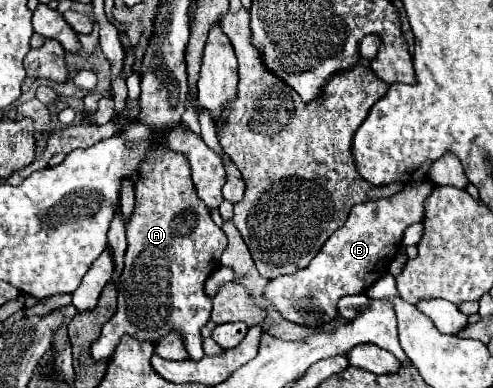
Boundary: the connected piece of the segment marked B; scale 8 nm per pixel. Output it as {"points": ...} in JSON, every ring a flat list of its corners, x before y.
{"points":[[430,181,408,183,404,191,388,199,354,205,346,223,324,243,306,269,268,281,264,289,268,305,272,305,284,319,298,325,322,327,324,323,334,321,338,317,336,303,340,297,364,293,364,289,388,273,388,267,402,243,404,229,422,221,424,199,432,193,432,189,434,185]]}

